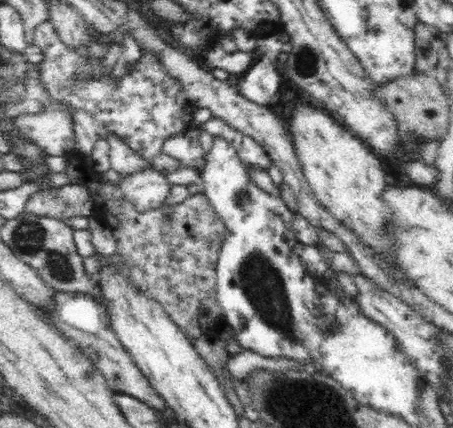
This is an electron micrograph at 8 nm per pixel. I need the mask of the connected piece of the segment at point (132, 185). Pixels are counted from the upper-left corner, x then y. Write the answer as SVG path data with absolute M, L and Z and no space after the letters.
M150 167L138 173L122 175L117 182L120 190L134 207L134 212L149 212L164 205L171 185L162 172Z

